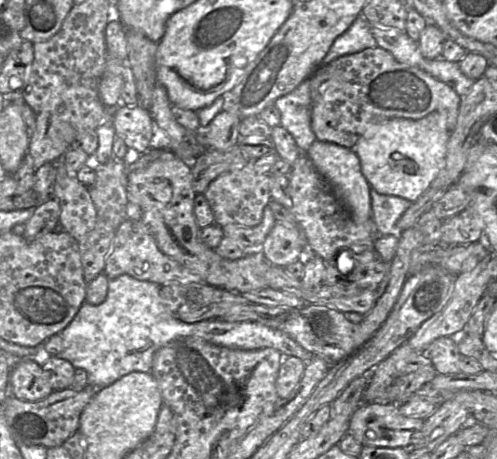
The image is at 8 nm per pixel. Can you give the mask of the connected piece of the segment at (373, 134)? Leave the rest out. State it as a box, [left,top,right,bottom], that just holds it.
[352,111,450,202]

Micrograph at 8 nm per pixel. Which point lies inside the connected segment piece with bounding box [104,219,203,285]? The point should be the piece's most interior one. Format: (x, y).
(134, 252)

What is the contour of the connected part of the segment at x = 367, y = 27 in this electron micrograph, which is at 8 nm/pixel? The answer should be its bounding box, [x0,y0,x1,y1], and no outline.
[321,15,377,65]

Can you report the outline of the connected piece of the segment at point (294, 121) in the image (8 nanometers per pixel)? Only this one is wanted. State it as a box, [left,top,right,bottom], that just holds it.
[274,78,317,152]

